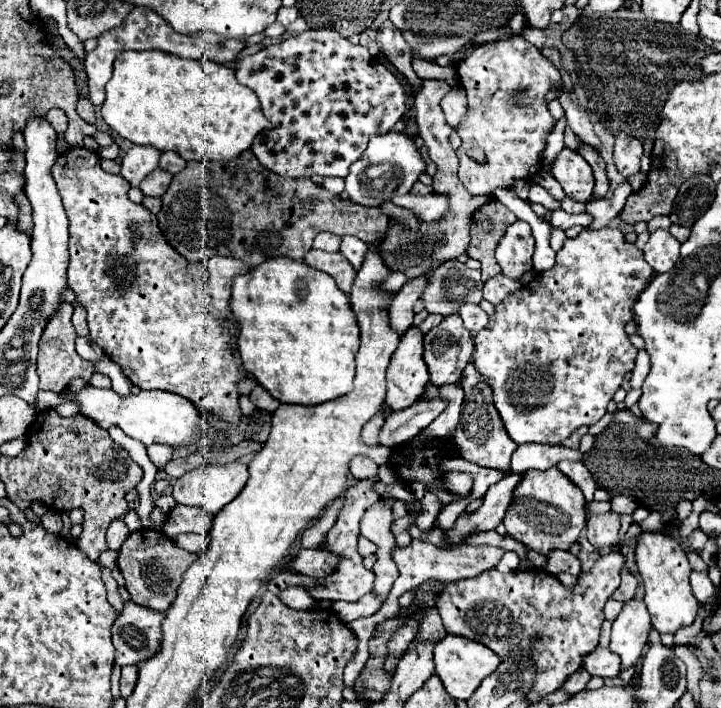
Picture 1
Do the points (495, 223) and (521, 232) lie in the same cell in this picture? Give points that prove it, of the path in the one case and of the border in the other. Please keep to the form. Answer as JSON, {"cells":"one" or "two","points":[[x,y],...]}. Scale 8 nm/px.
{"cells":"two","points":[[502,274],[500,265],[495,257],[495,251],[507,227],[518,220]]}

